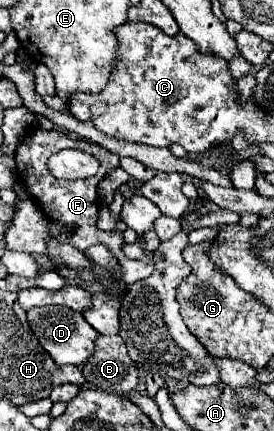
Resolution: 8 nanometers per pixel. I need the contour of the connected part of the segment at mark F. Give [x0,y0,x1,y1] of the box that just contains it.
[16,130,154,284]

